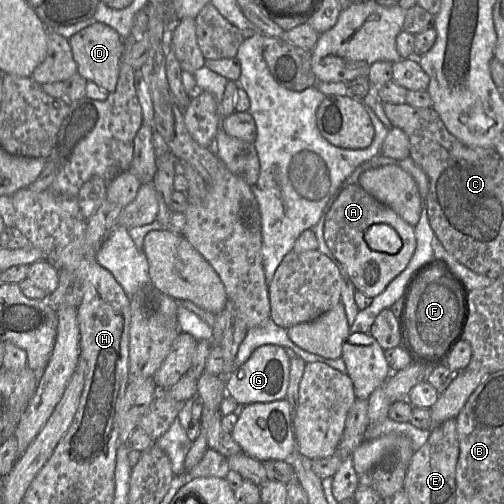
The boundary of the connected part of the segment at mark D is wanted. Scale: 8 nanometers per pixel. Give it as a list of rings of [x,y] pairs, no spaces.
[[[96,22],[79,31],[69,39],[78,73],[88,82],[94,82],[109,93],[116,90],[124,40],[119,33],[107,24]]]

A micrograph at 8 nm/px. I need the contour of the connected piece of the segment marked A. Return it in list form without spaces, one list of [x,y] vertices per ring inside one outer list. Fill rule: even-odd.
[[[359,184],[344,188],[332,203],[324,223],[324,239],[332,254],[346,269],[355,289],[370,298],[380,294],[407,267],[417,246],[414,226],[375,199]],[[378,223],[387,224],[397,231],[402,240],[398,253],[388,254],[369,247],[365,233],[370,226]]]

